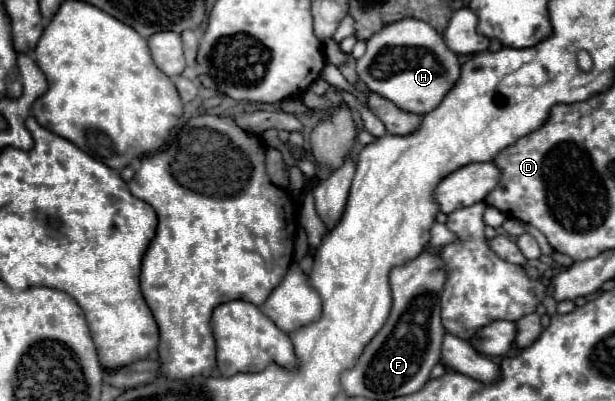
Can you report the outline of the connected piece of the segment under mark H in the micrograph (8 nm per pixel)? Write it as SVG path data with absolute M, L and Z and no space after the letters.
M406 17L406 19L386 25L382 31L374 33L366 41L366 47L368 47L366 53L356 61L358 79L368 87L368 91L382 95L384 99L392 101L398 109L402 109L406 113L426 115L426 113L434 111L442 103L442 99L450 93L450 89L456 85L456 81L460 79L460 73L462 73L458 55L454 55L442 43L442 37L426 21L414 19L414 17Z

